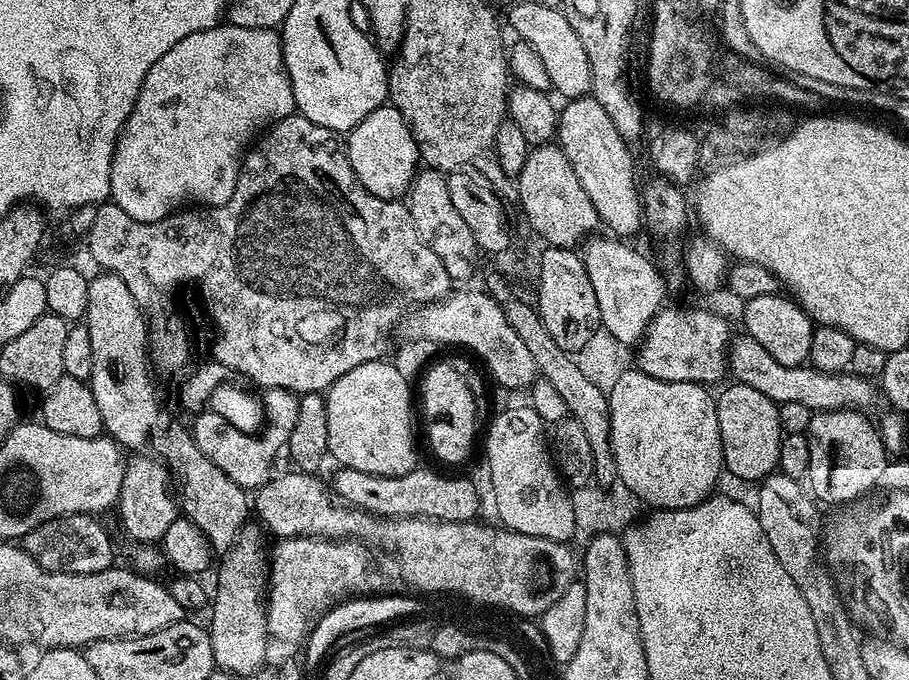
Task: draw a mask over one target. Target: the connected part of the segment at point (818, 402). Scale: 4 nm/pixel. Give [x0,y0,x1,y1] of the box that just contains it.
[728,334,878,412]

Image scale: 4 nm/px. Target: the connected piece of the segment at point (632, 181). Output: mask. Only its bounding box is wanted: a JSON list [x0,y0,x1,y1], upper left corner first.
[558,94,642,238]

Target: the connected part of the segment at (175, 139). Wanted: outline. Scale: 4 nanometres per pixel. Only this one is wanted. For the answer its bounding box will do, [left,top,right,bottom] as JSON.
[110,24,296,222]

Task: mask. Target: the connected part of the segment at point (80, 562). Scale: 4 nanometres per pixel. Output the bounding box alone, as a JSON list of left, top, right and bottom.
[22,514,114,574]

